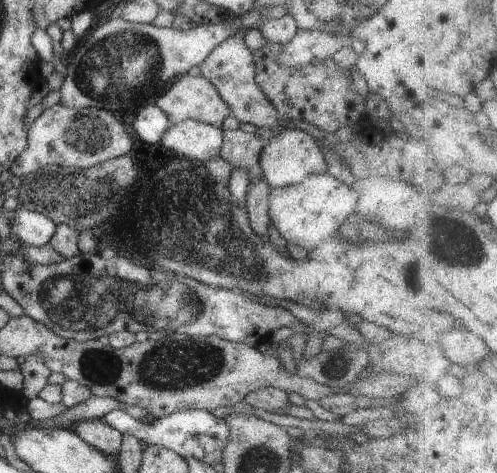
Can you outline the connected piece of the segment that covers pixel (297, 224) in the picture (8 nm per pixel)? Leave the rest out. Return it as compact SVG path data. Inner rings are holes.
M329 174L312 176L306 182L298 182L296 186L270 189L268 212L272 226L280 232L287 242L305 248L307 252L322 247L326 238L330 238L342 222L354 212L358 194L350 190L342 180Z

